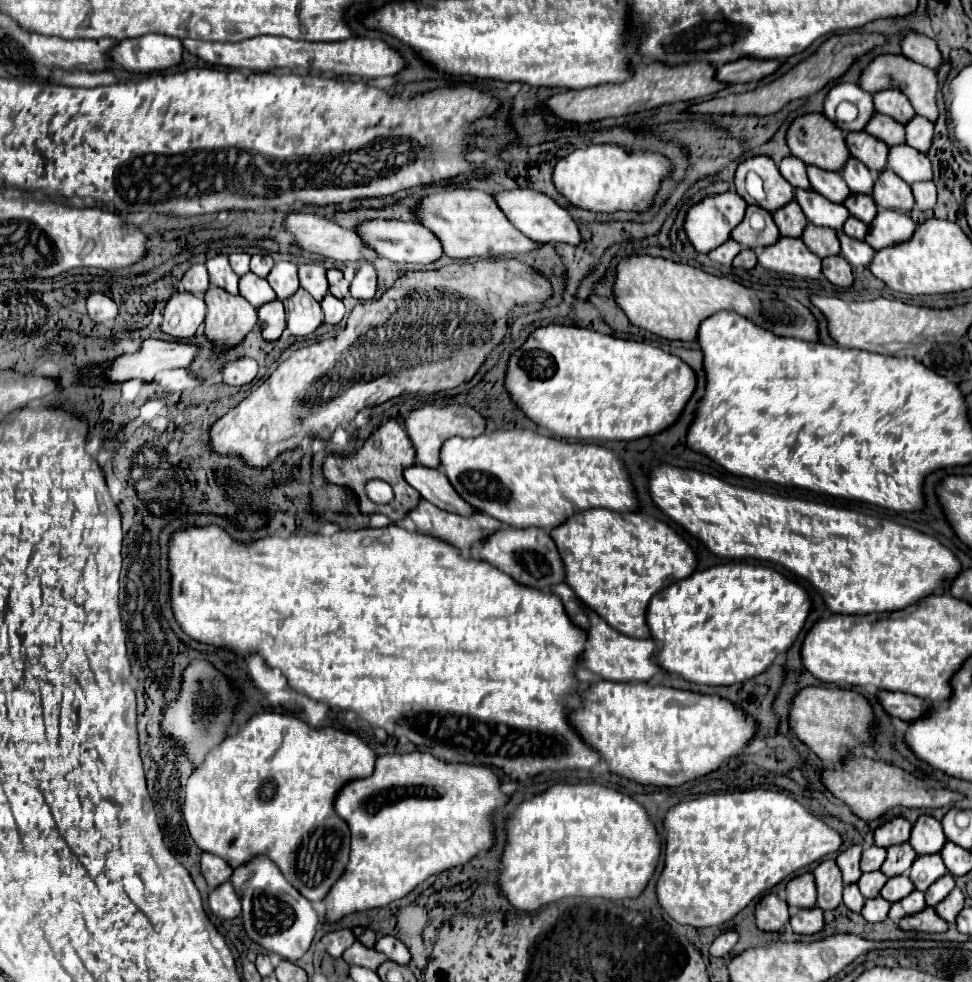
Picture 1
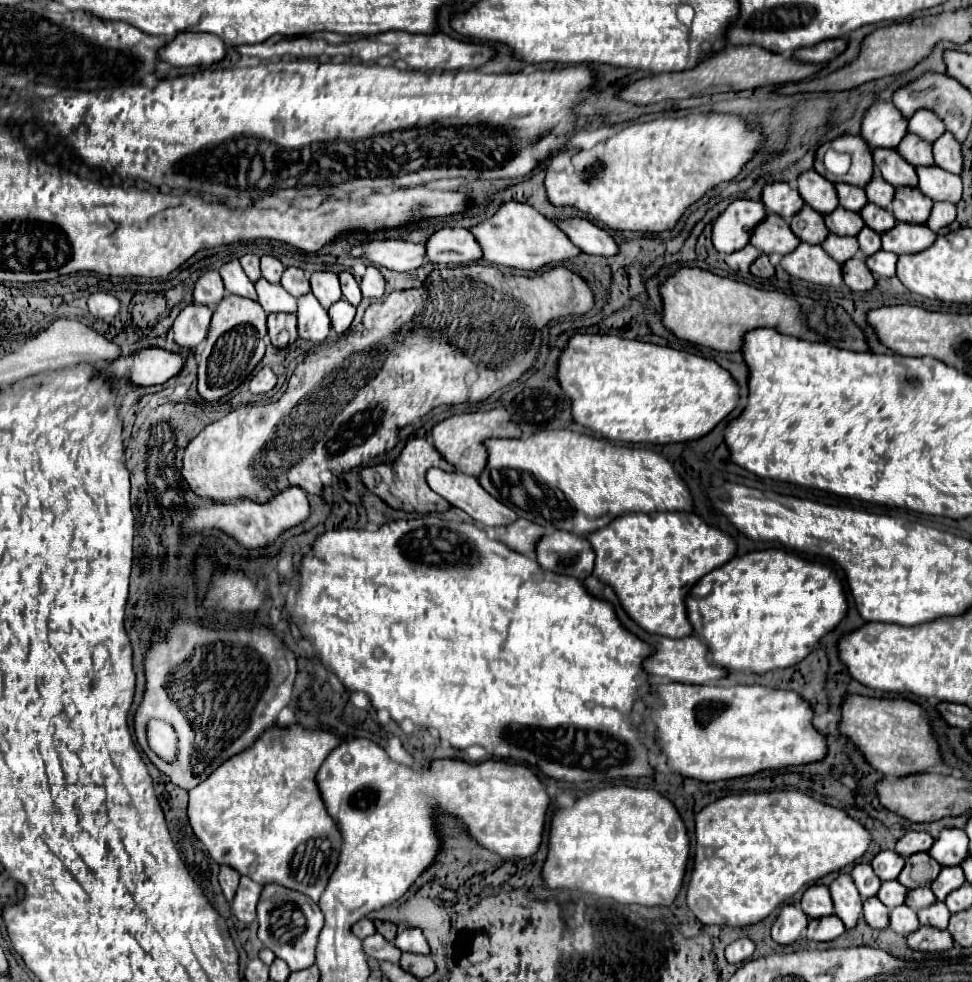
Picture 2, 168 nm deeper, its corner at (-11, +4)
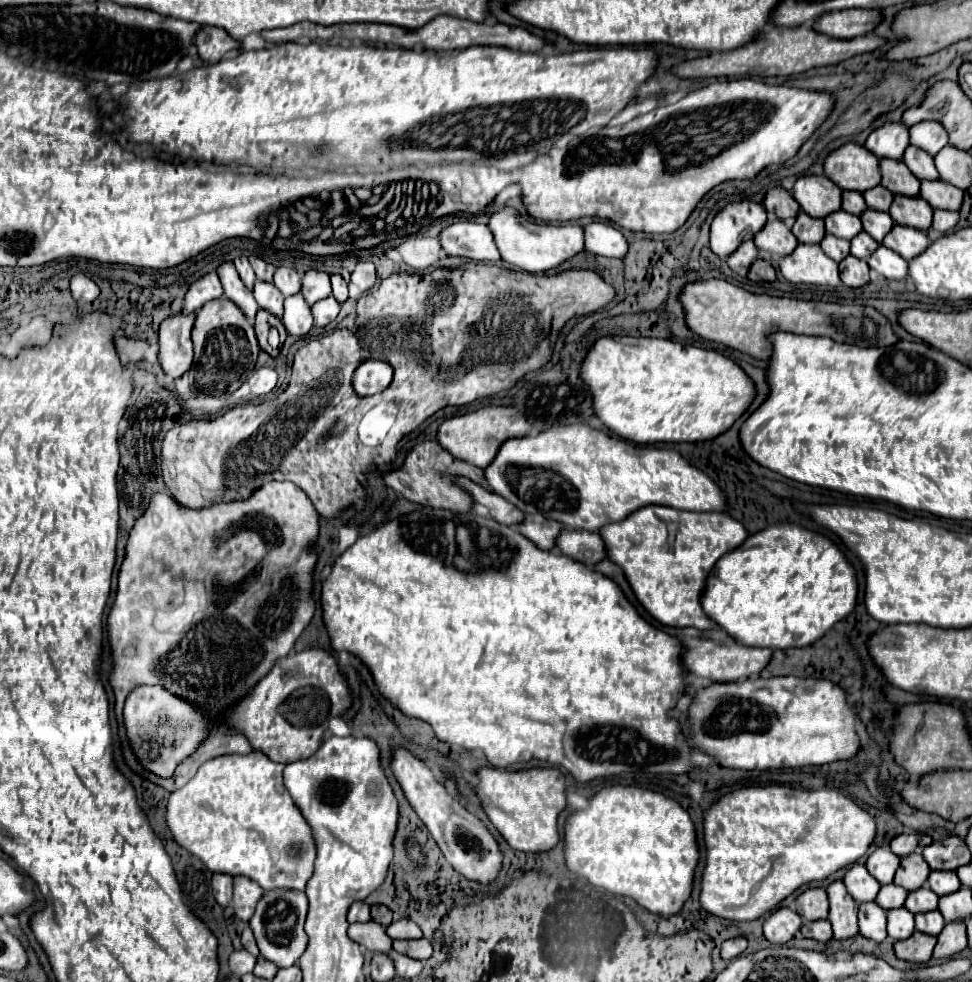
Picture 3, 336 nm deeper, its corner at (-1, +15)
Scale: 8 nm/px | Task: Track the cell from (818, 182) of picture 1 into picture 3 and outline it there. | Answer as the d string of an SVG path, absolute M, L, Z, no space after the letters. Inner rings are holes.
M843 191L843 203L841 203L843 211L847 213L853 213L853 215L861 215L861 211L867 209L865 205L865 199L861 193L853 193L853 191Z

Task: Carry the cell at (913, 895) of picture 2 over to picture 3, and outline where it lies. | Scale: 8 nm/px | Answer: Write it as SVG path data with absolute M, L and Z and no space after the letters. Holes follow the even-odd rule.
M921 887L921 889L915 889L913 893L907 893L905 907L907 907L911 913L933 911L933 909L937 909L937 899L939 899L939 897L937 897L929 887Z

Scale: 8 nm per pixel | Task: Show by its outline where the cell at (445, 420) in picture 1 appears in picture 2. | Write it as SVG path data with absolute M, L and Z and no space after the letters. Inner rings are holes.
M493 408L493 410L485 410L485 412L471 412L471 414L455 414L433 428L435 448L441 452L441 456L449 464L453 464L459 472L471 474L475 478L487 466L485 442L489 438L519 438L519 436L521 436L521 430L511 420L511 416L505 408Z

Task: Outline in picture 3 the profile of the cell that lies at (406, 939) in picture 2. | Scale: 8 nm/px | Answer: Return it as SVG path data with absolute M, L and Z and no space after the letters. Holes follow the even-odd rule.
M399 919L399 921L393 921L389 927L387 927L387 933L391 939L421 939L423 933L421 929L409 921L409 919Z

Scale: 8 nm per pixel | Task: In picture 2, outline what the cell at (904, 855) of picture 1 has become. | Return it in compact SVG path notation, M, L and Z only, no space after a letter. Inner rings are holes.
M915 854L915 856L907 858L905 868L903 868L903 872L899 874L897 880L907 890L911 890L911 888L931 884L939 876L939 872L941 872L939 864L935 864L935 860L931 860L929 854Z

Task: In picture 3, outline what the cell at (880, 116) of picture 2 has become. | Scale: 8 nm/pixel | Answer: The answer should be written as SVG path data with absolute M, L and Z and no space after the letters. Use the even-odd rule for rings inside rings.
M885 121L873 129L865 141L865 147L875 157L889 157L901 161L905 147L909 145L909 129L903 123Z

